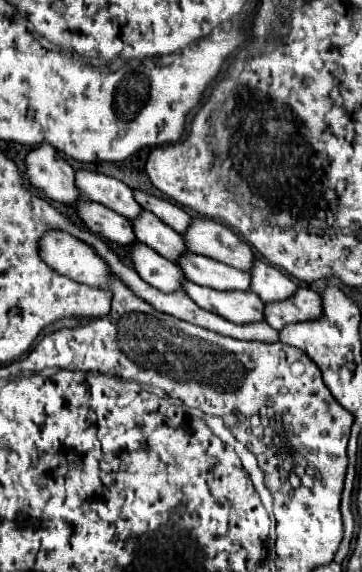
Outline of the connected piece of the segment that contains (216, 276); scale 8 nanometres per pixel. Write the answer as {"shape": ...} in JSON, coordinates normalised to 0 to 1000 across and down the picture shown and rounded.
{"shape":[[[511,442],[494,453],[494,463],[511,474],[522,491],[550,495],[561,502],[583,502],[594,509],[688,509],[693,505],[688,477],[671,477],[649,467],[627,467],[622,460],[572,453],[561,446]]]}

